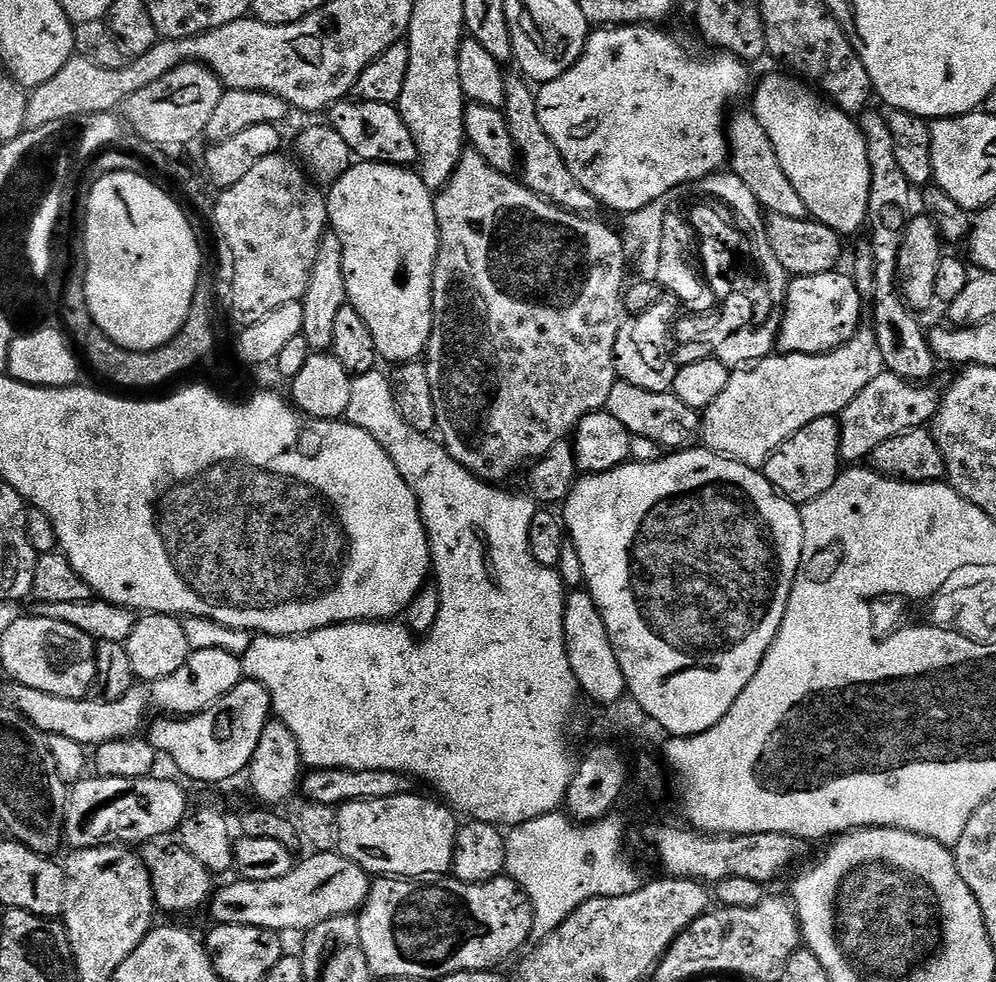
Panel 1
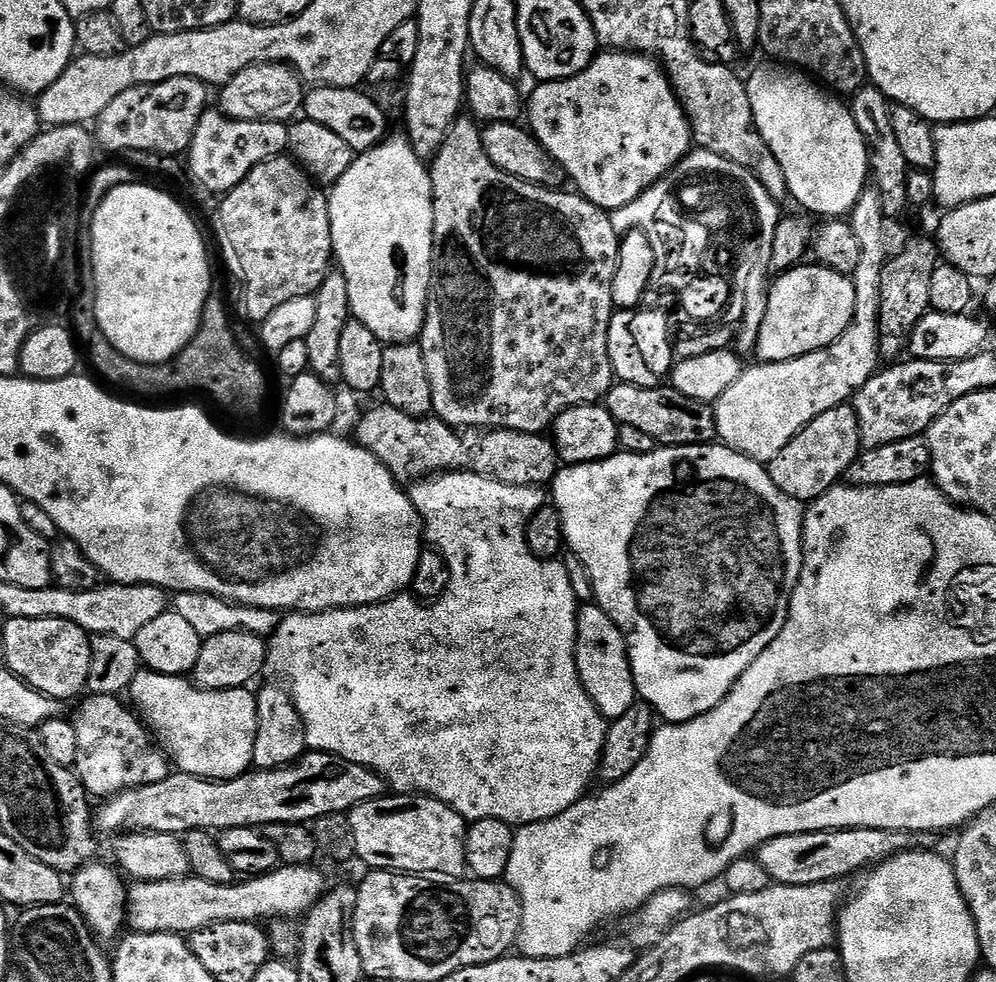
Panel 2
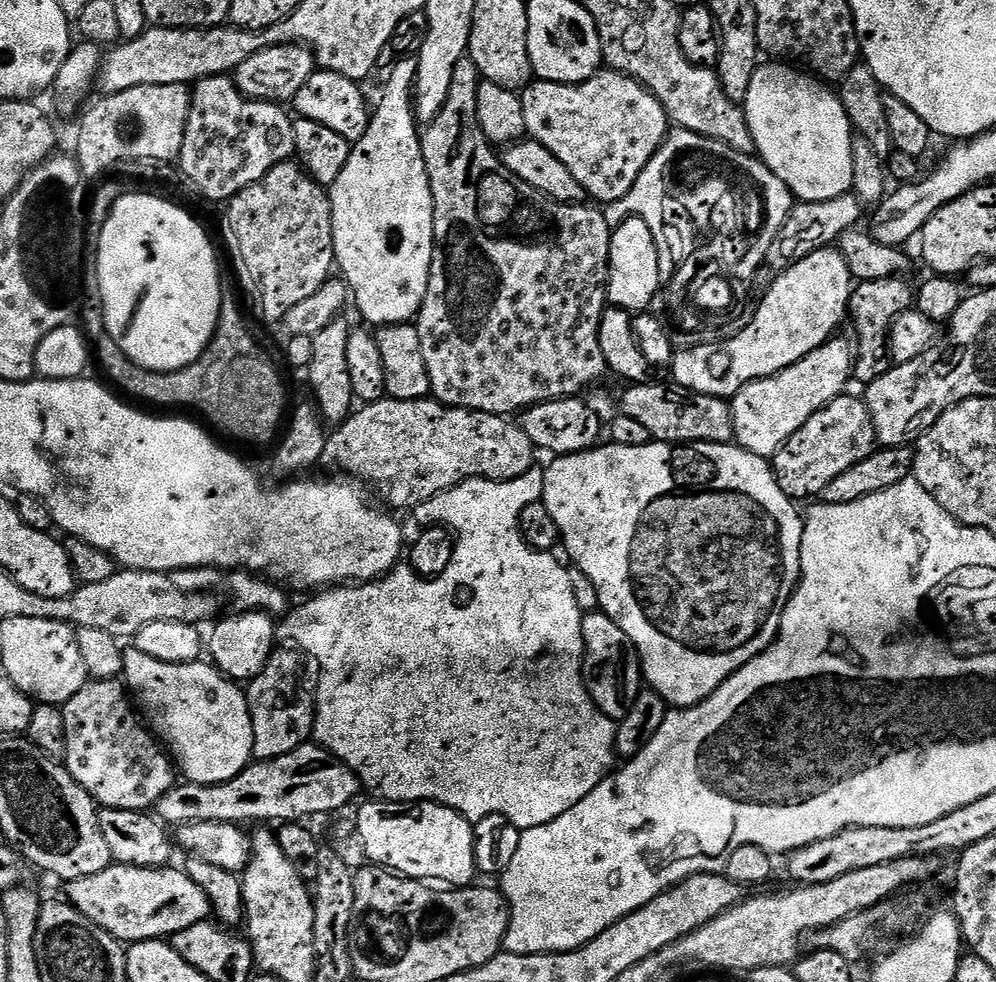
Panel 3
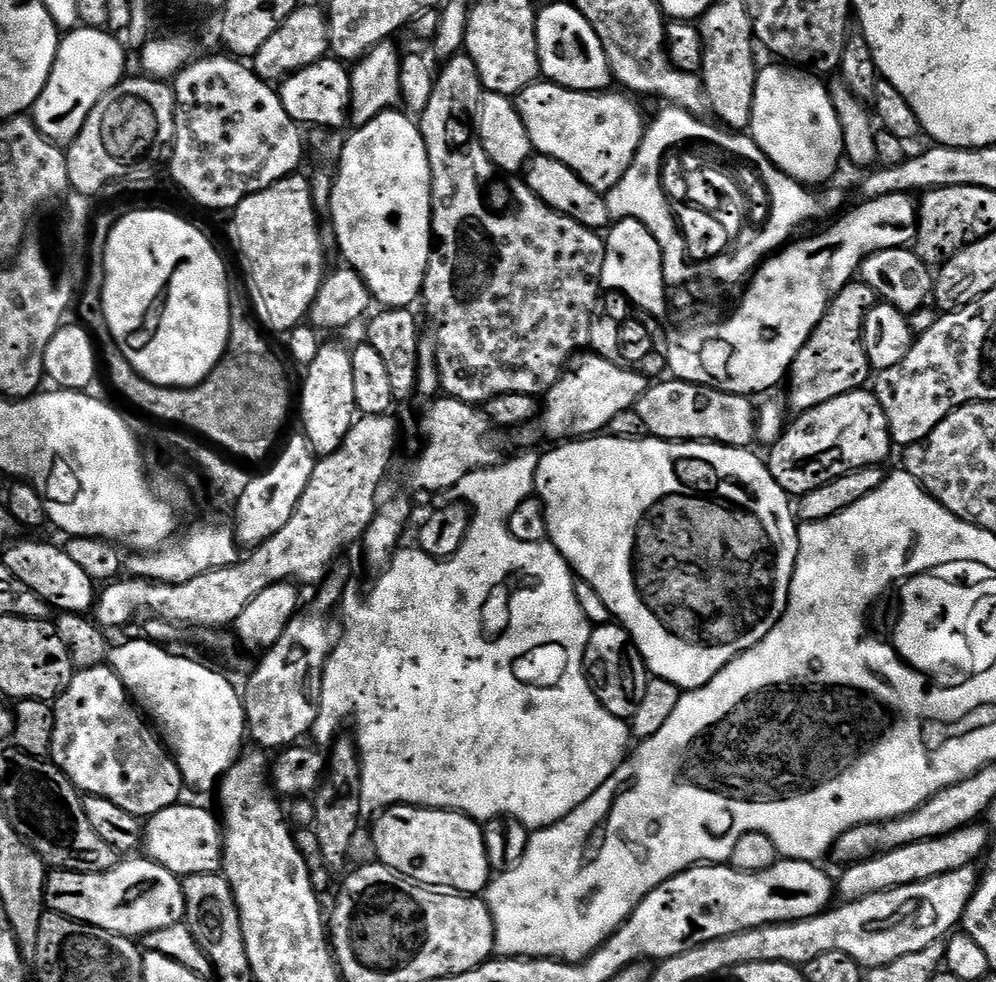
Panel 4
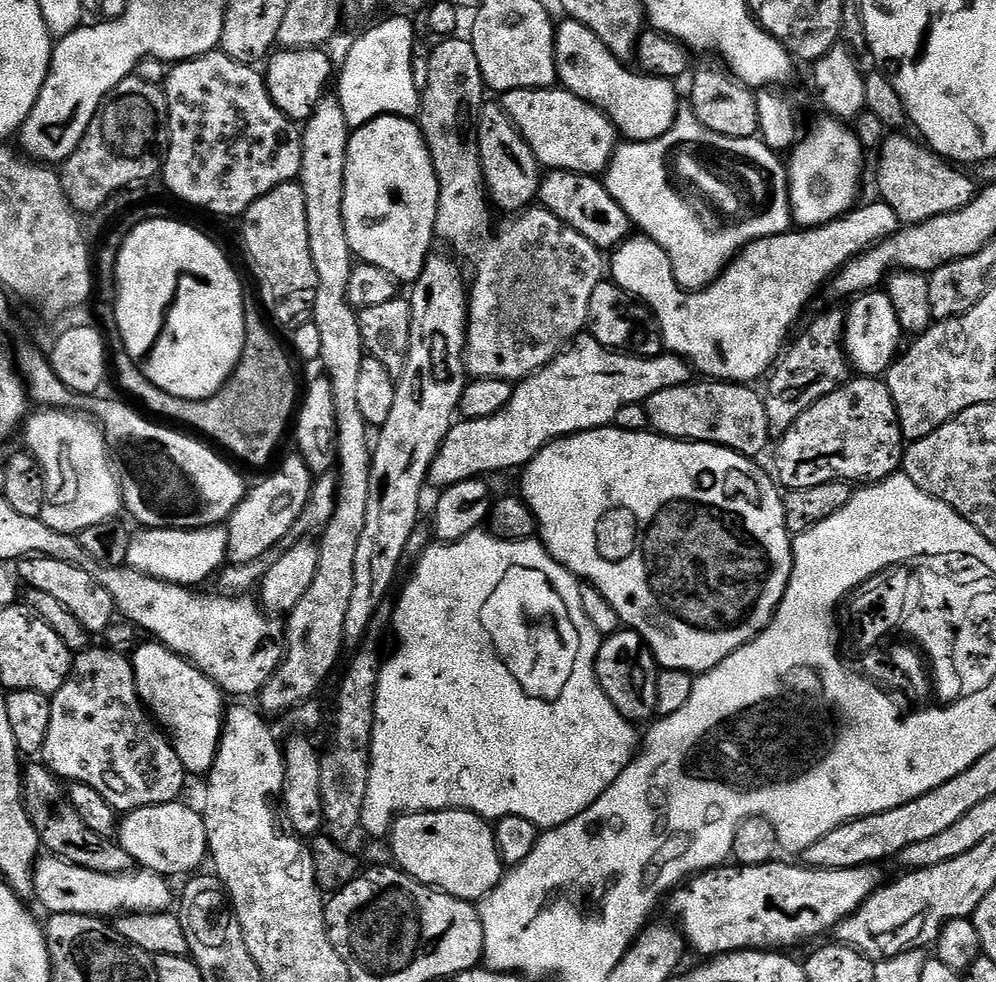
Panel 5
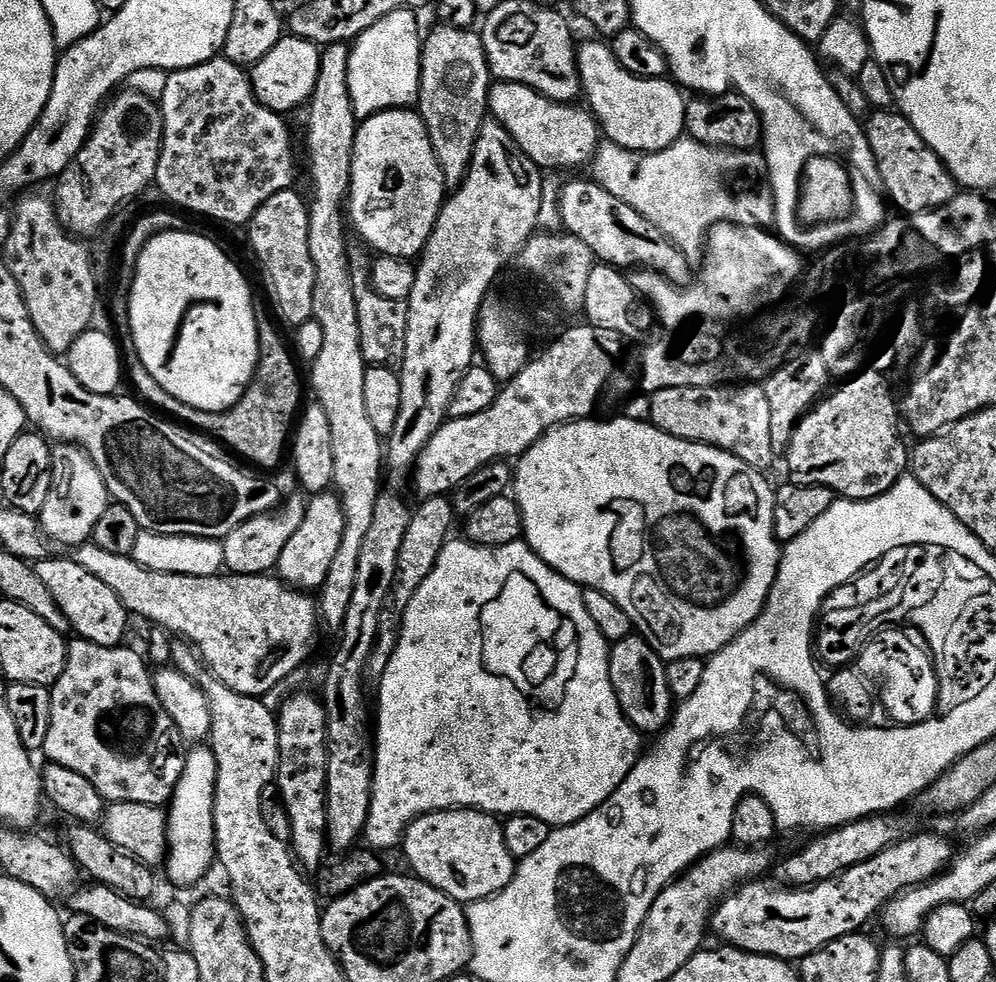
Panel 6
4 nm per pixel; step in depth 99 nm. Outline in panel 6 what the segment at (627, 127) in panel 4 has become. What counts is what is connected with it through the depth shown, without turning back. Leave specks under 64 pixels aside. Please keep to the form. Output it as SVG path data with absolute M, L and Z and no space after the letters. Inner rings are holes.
M496 80L488 90L488 112L491 119L504 127L506 134L510 134L510 138L522 150L522 154L529 156L541 170L580 168L583 164L585 167L596 155L596 148L602 142L600 125L587 107L576 107L575 103L559 104L556 100L538 94L538 90L530 90L530 86L522 86L509 80Z

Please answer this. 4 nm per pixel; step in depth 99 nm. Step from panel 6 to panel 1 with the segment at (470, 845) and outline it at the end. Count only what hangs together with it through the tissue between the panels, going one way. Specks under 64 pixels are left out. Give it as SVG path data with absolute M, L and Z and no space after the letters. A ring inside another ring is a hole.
M416 795L377 800L351 800L348 804L339 805L340 855L362 866L364 872L376 878L440 878L451 873L458 831L457 813L439 799L427 800L424 796Z

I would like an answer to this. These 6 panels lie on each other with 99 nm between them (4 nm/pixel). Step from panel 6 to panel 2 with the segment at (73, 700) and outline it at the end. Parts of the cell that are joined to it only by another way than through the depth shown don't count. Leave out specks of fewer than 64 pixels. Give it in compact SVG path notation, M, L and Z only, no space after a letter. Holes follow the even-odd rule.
M88 694L79 701L80 709L74 715L78 734L74 771L92 798L107 798L125 792L127 788L150 786L154 782L162 782L170 774L169 757L154 743L141 717L122 701L120 696Z

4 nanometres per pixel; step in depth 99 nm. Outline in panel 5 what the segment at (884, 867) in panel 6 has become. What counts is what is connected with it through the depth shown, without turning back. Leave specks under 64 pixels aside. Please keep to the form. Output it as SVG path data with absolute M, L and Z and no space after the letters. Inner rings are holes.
M767 864L721 866L693 875L683 886L667 897L668 912L684 934L687 947L701 952L701 957L723 956L725 952L745 950L784 950L787 944L800 944L812 940L823 932L831 933L842 921L855 914L882 887L880 868L863 864L861 868L822 870L796 864Z

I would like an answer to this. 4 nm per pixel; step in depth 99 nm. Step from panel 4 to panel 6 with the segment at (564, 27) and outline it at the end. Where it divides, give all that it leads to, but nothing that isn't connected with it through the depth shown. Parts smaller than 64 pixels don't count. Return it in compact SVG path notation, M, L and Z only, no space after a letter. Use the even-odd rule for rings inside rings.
M596 40L577 47L576 69L580 71L583 99L588 99L587 107L596 117L601 133L631 152L661 152L681 139L685 135L685 93L671 79L647 80L622 70L611 47Z

